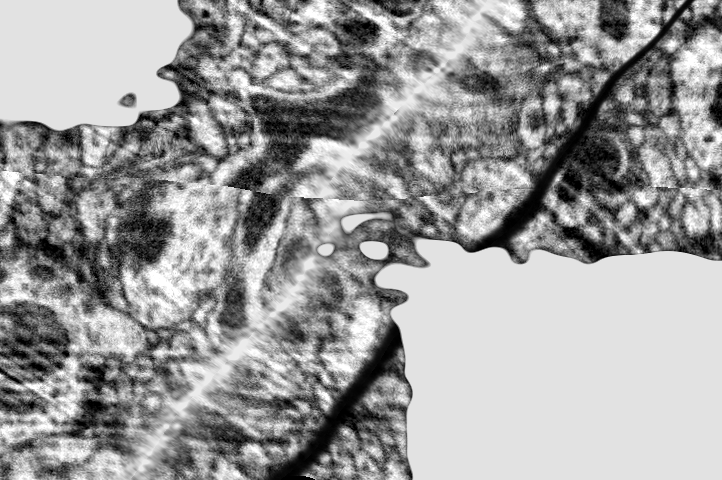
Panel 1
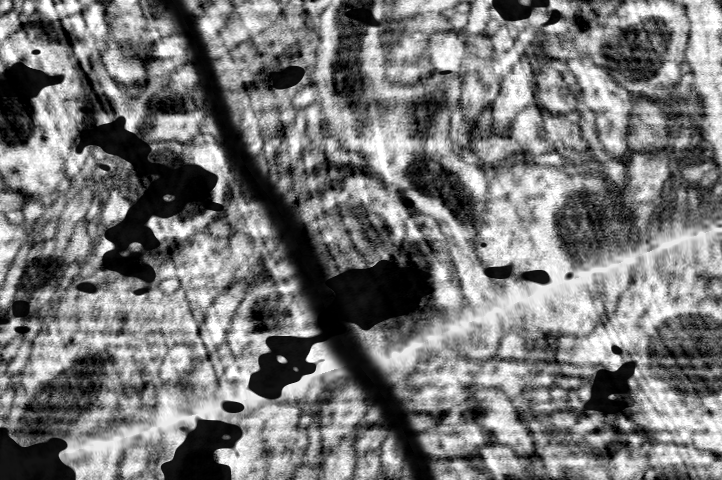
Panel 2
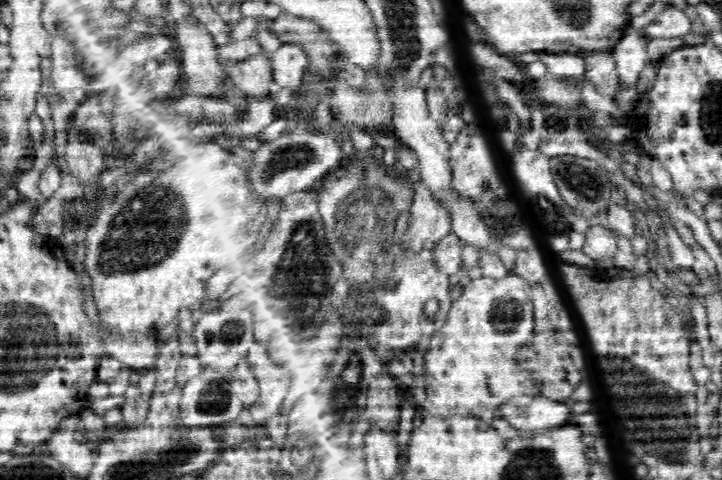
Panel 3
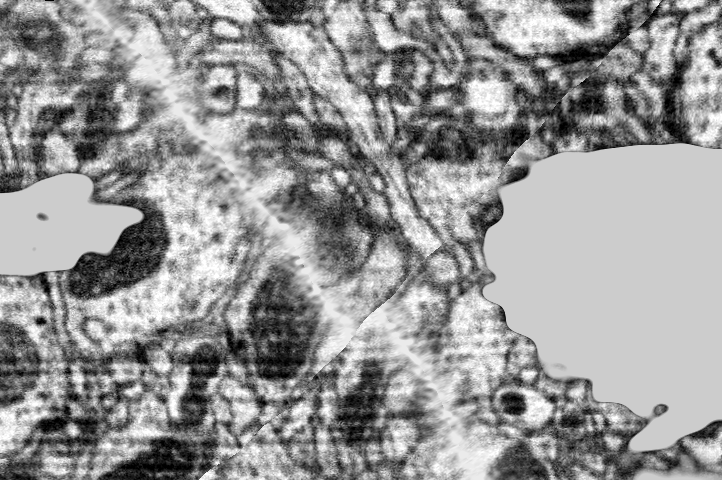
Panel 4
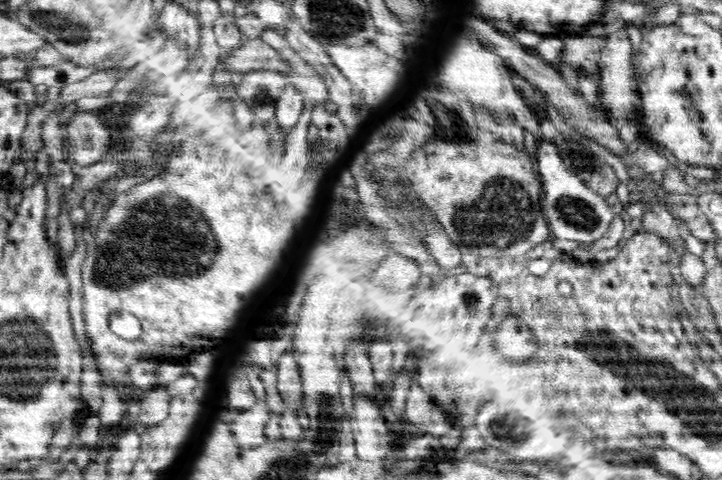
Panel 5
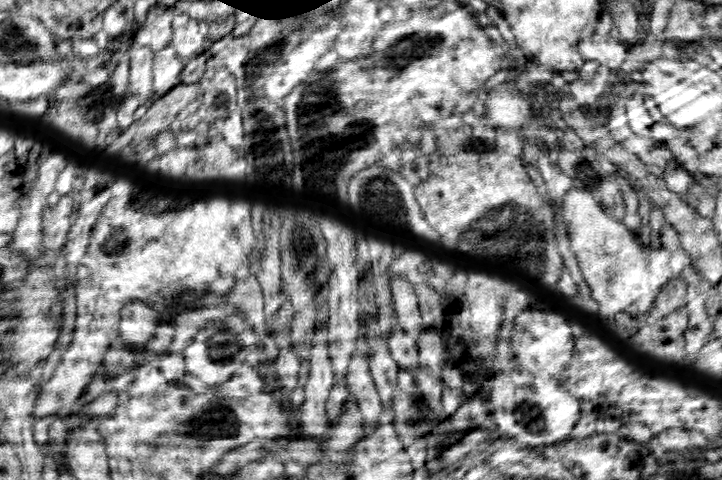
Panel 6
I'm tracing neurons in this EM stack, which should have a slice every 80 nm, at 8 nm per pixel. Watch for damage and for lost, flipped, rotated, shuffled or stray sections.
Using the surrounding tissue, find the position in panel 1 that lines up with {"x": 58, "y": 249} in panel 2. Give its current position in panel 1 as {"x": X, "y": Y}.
{"x": 703, "y": 250}

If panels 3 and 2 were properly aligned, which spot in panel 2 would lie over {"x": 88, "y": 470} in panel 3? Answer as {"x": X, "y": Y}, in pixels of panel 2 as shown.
{"x": 620, "y": 475}

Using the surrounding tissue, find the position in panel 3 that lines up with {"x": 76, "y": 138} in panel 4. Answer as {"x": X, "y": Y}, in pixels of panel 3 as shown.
{"x": 100, "y": 123}

